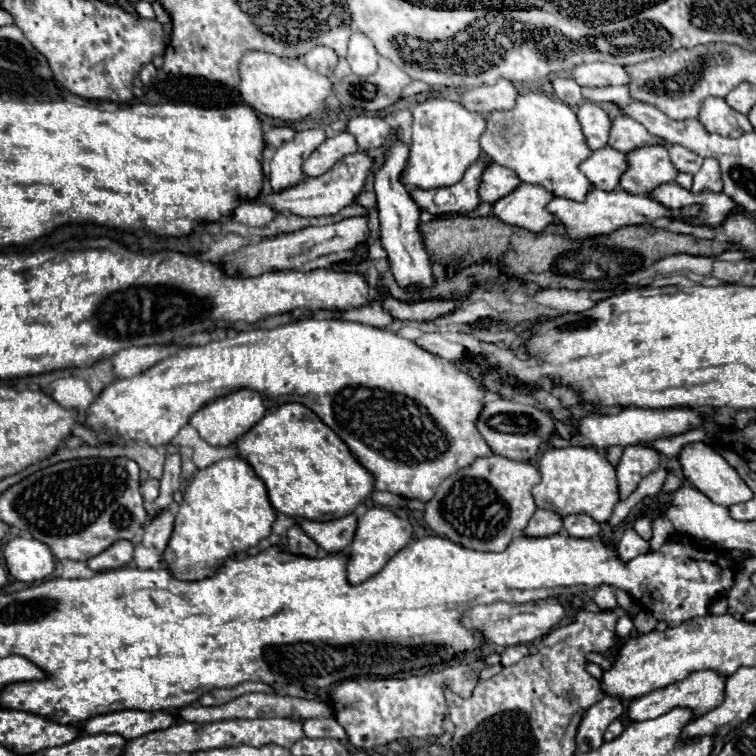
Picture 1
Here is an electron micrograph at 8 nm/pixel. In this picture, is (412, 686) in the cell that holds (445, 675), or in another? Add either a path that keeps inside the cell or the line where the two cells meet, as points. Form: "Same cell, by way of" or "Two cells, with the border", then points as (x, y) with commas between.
Same cell, by way of (415, 691)

